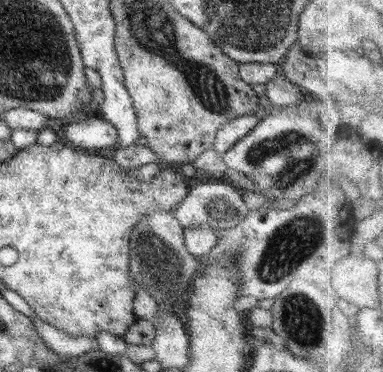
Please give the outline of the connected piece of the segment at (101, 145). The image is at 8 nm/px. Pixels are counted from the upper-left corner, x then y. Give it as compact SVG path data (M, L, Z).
M97 114L80 117L74 124L68 124L64 128L64 138L70 146L89 153L117 147L119 144L118 130Z

